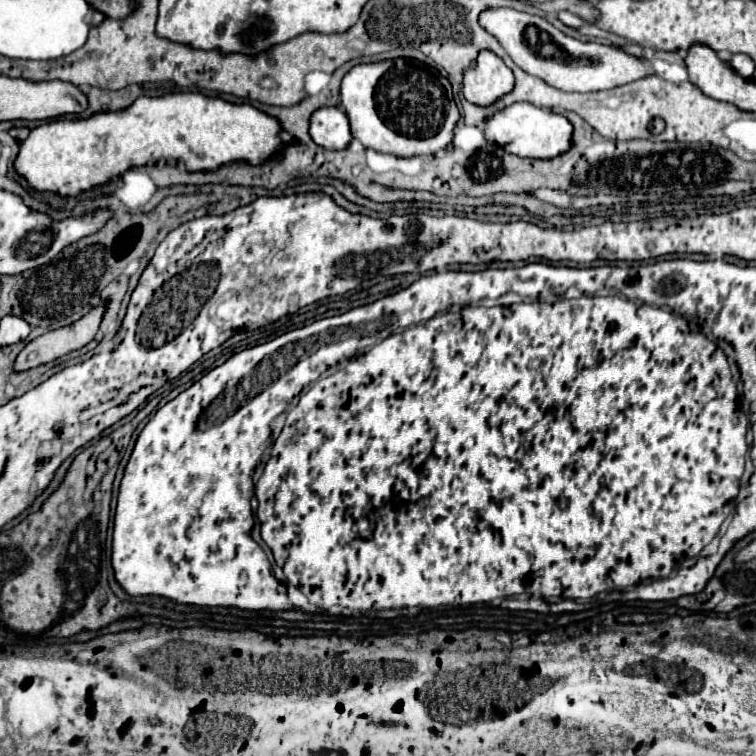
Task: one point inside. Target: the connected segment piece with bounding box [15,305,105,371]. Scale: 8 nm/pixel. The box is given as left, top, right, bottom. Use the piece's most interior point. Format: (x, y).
(54, 344)

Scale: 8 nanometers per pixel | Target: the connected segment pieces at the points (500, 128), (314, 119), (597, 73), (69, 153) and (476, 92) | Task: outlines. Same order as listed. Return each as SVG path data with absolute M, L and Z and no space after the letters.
M513 103L493 113L491 117L485 119L483 129L485 129L485 137L495 145L503 147L509 153L531 157L531 159L553 159L565 153L569 149L571 133L573 133L571 123L563 115L539 109L531 103Z
M339 105L319 107L309 119L311 139L325 149L345 149L351 143L349 119Z
M509 7L485 9L479 13L479 25L503 45L503 49L507 51L507 55L513 59L517 67L563 91L589 93L589 91L613 89L617 85L631 83L641 75L653 73L647 59L635 59L617 47L581 43L573 37L563 35L545 19L529 13L521 13L517 9L509 9Z
M189 91L189 93L167 93L167 95L161 95L161 97L145 97L145 95L141 95L129 107L125 107L121 111L101 111L101 113L91 115L89 119L57 119L57 121L51 121L51 123L35 127L29 133L29 137L25 141L21 141L21 149L19 149L19 155L17 155L17 161L15 161L15 169L37 191L57 191L59 195L79 195L81 191L87 191L87 189L91 189L95 185L101 185L101 183L109 181L113 175L123 175L131 167L141 167L141 165L147 165L149 161L159 161L159 159L183 161L189 171L215 171L217 167L221 167L225 163L231 163L231 161L237 161L237 159L249 159L249 163L261 163L261 159L265 159L265 155L273 155L273 151L277 151L277 147L283 147L283 143L277 137L279 131L281 131L281 125L279 125L277 119L261 113L259 109L255 109L249 103L235 105L235 103L223 101L219 97L207 97L203 93L193 93L193 91Z
M479 51L475 65L463 71L463 95L475 105L491 105L513 89L511 69L493 53Z

